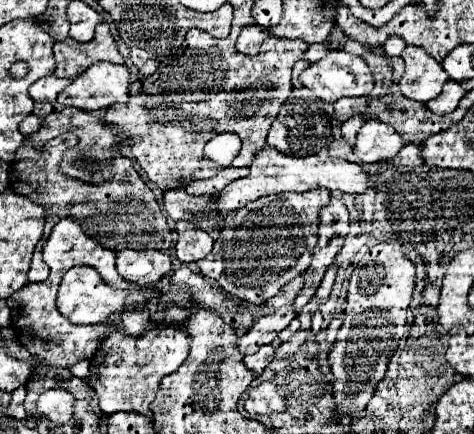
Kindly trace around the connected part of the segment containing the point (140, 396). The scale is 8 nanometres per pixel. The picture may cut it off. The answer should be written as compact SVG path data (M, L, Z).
M152 328L144 336L128 336L122 332L112 332L96 356L90 360L90 380L86 380L100 396L100 408L106 414L114 412L138 412L152 418L150 402L156 396L156 388L166 374L172 374L188 356L190 338L186 330L178 328Z

